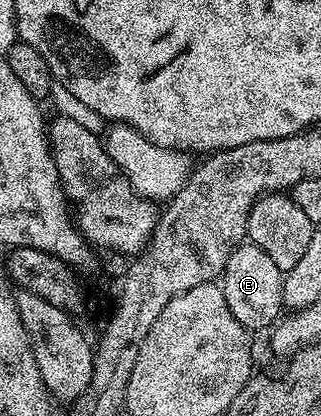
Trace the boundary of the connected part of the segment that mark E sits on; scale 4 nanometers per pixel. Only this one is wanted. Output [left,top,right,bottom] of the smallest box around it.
[220,243,284,331]

